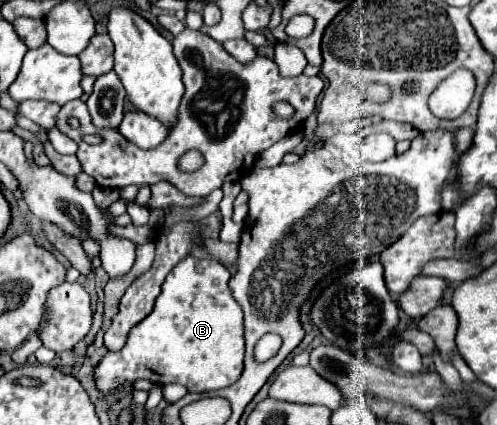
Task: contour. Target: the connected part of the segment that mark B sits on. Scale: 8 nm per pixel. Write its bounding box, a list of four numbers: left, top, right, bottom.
[93,256,243,396]

